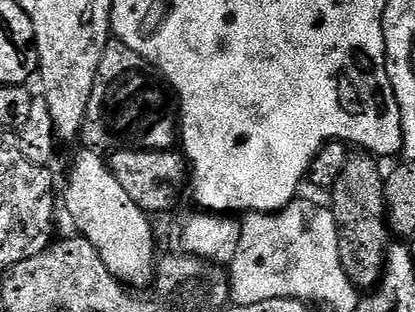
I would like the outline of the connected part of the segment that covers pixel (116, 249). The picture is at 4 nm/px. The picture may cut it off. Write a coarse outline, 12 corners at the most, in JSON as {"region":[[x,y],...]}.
{"region":[[81,148],[62,205],[125,286],[153,280],[149,214]]}

